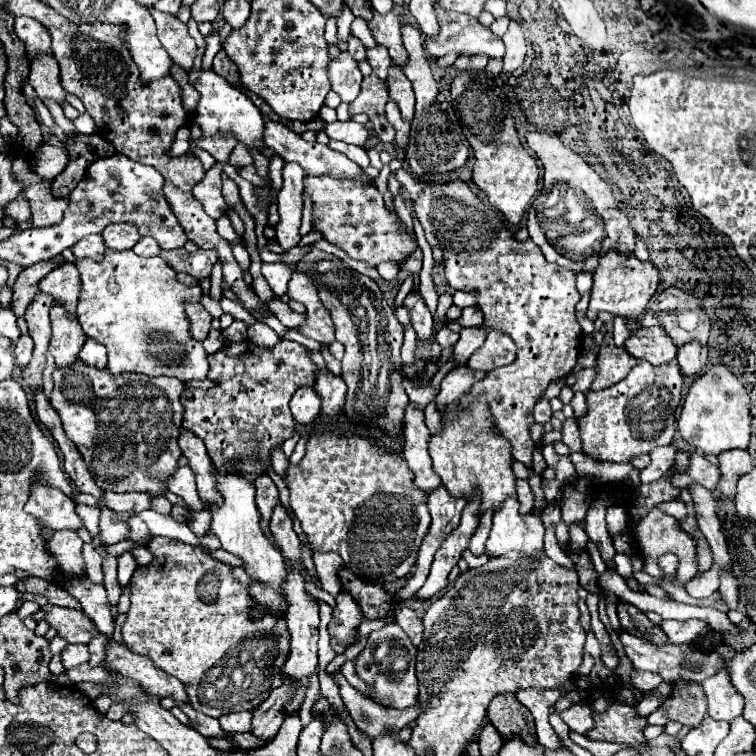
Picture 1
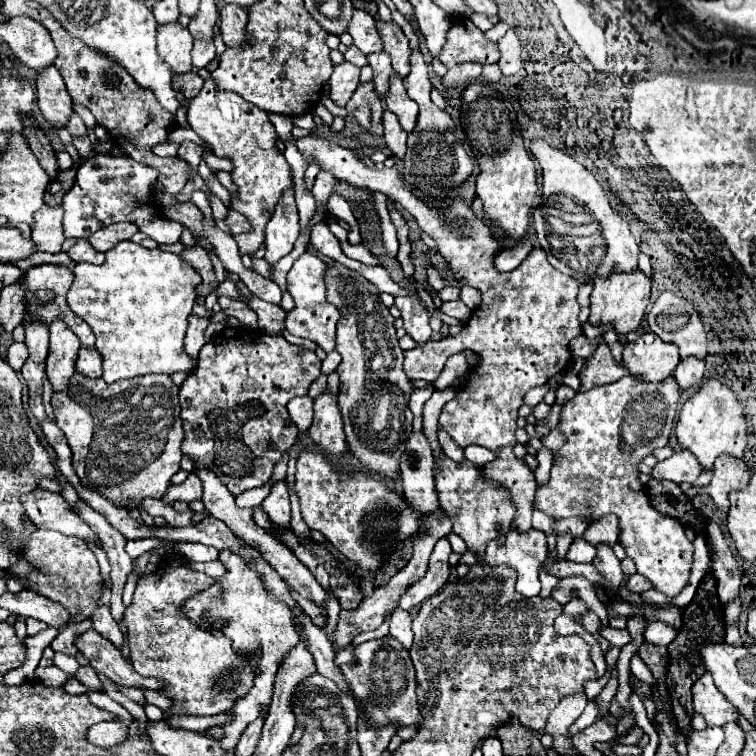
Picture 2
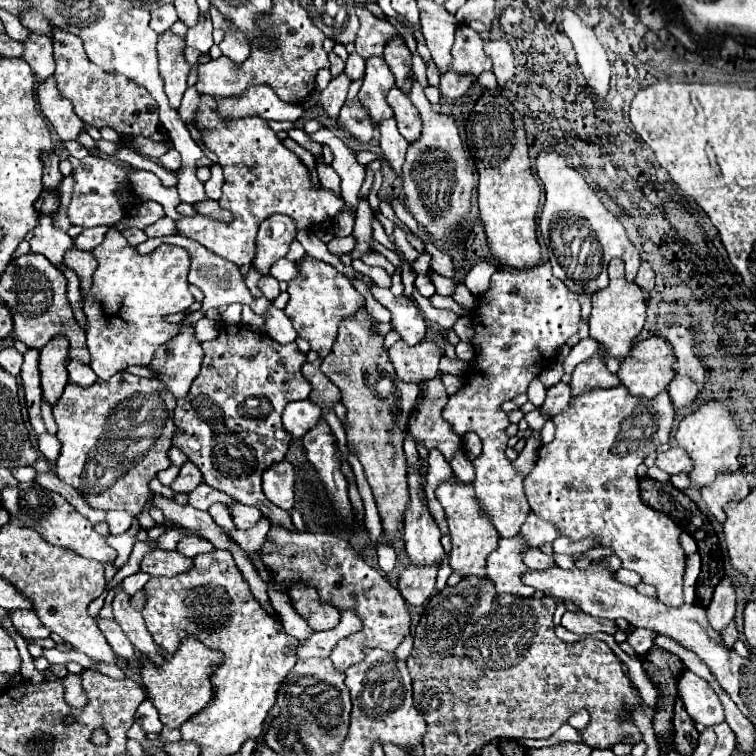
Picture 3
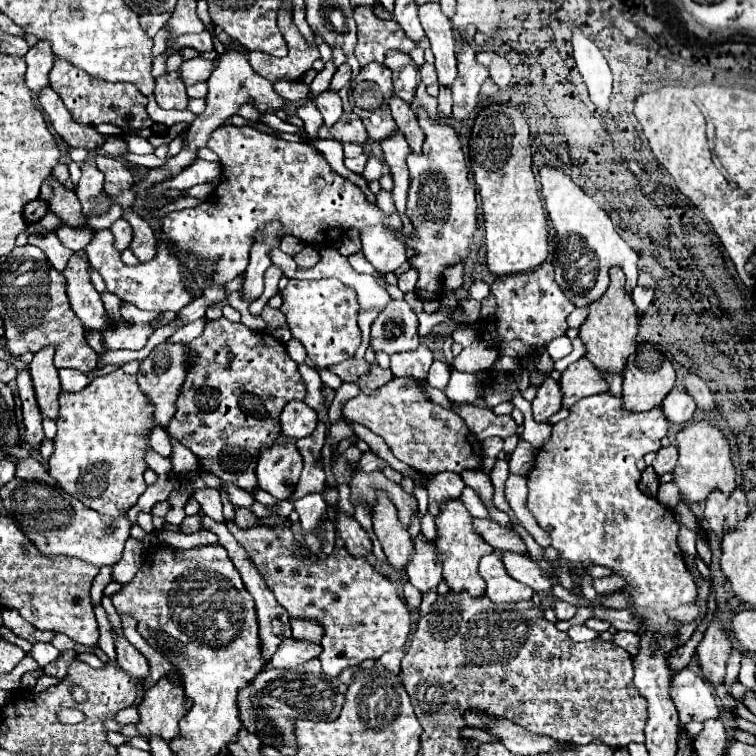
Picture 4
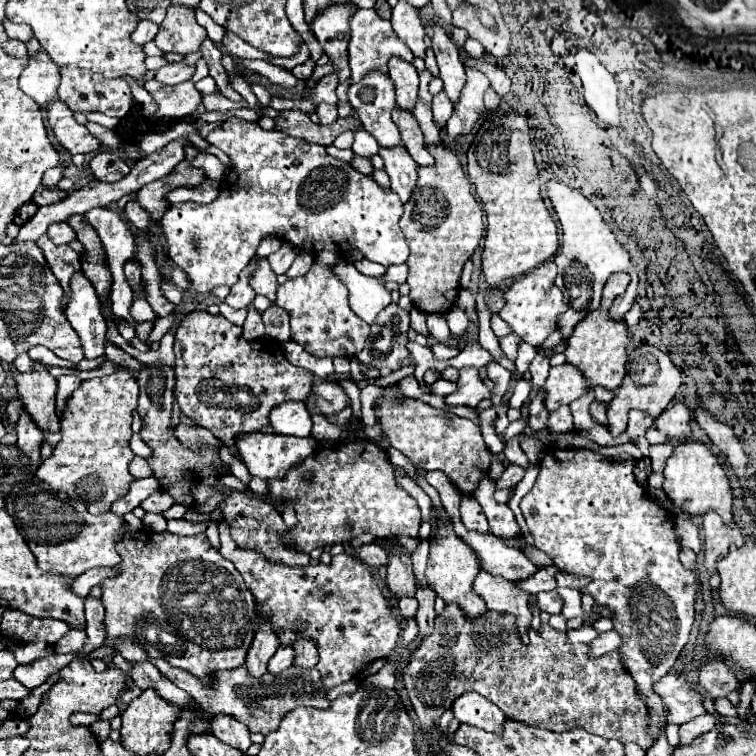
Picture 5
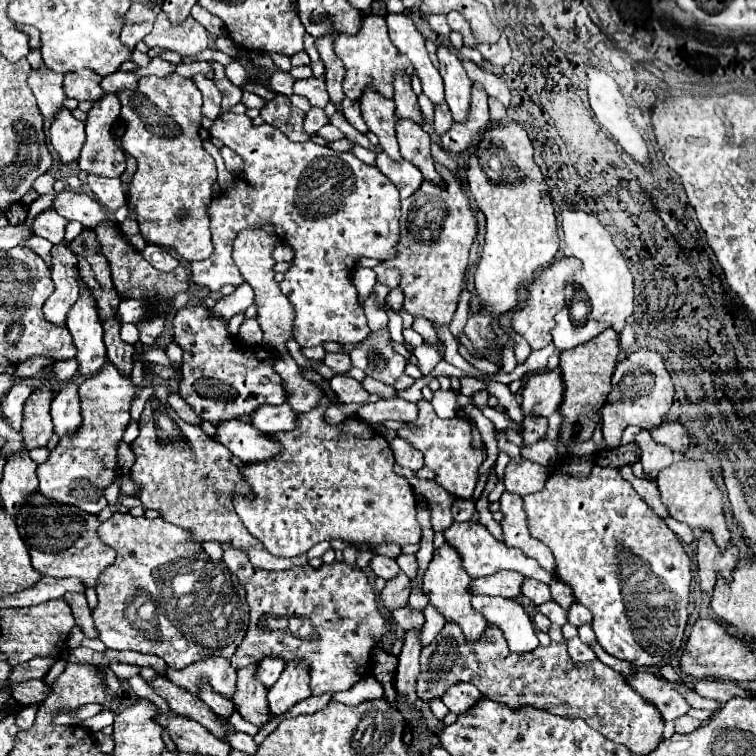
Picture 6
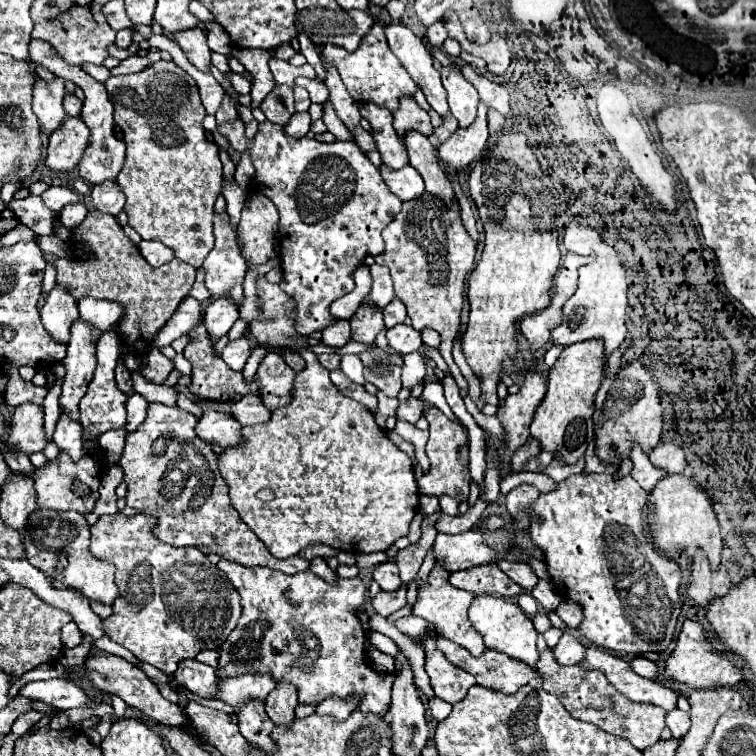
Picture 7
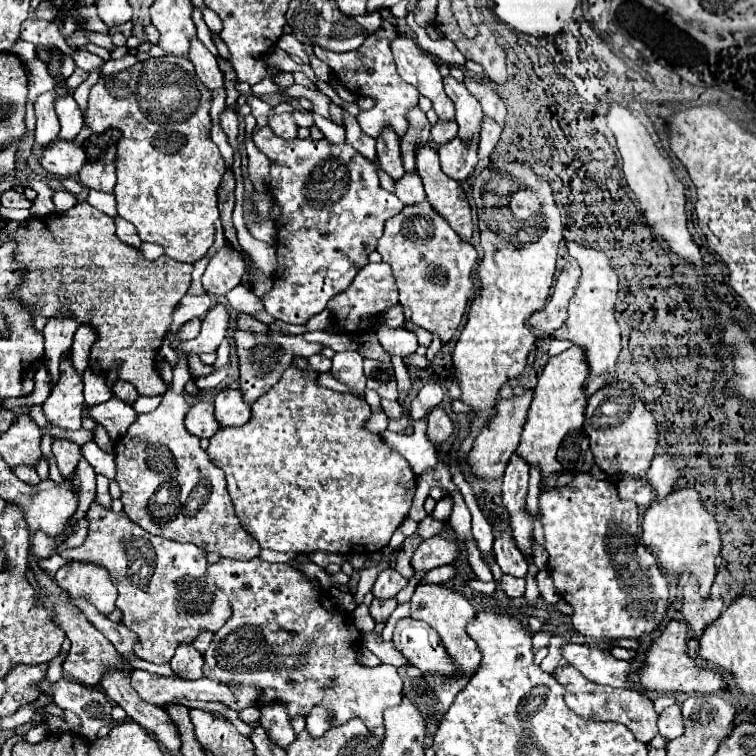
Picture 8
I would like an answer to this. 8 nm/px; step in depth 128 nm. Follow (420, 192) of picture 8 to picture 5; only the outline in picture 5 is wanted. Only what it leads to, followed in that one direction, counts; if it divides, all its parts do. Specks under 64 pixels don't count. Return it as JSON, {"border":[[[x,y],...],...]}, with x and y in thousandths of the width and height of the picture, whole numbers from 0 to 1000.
{"border":[[[529,190],[521,196],[503,196],[503,206],[511,220],[511,230],[516,233],[519,251],[526,257],[532,267],[540,267],[548,246],[550,246],[550,222],[553,217],[545,212],[540,198]]]}

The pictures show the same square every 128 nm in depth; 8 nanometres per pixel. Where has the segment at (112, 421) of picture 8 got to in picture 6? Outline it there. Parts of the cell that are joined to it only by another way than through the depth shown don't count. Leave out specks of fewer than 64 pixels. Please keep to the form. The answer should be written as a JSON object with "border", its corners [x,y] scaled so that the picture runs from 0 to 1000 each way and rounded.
{"border":[[[159,585],[159,590],[156,590],[156,616],[159,616],[159,622],[172,624],[172,619],[177,616],[177,608],[180,608],[180,603],[177,603],[175,593],[167,585]]]}

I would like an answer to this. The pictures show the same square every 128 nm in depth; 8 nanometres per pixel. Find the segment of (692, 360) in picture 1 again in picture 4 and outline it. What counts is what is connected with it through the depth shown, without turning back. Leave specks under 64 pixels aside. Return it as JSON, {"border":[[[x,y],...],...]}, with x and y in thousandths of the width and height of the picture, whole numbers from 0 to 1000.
{"border":[[[892,511],[876,529],[876,540],[886,561],[907,561],[915,553],[921,534],[905,511]]]}

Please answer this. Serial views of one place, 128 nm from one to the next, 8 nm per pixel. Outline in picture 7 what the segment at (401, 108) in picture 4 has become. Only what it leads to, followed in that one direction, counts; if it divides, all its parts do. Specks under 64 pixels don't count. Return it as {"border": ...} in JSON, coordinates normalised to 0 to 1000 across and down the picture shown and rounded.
{"border":[[[537,175],[534,180],[534,193],[542,209],[542,220],[548,220],[556,233],[563,241],[563,251],[582,259],[582,265],[587,265],[590,270],[598,270],[601,265],[601,251],[595,238],[587,233],[587,225],[582,220],[582,212],[577,206],[574,193],[569,190],[569,185],[556,177],[556,175]]]}

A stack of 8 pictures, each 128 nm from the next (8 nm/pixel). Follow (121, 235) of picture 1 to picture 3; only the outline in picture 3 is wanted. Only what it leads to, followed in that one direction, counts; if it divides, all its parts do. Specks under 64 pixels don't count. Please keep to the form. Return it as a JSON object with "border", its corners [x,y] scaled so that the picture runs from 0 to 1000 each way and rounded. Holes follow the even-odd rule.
{"border":[[[190,267],[185,275],[183,275],[183,280],[180,280],[180,286],[177,288],[161,288],[159,294],[156,294],[156,299],[151,299],[153,304],[169,304],[169,302],[193,302],[193,299],[198,299],[198,296],[204,296],[209,288],[214,288],[217,286],[217,278],[214,278],[214,272],[209,270],[209,267]],[[140,299],[116,302],[116,304],[111,304],[111,307],[98,317],[98,323],[101,323],[101,328],[108,328],[108,331],[124,331],[127,325],[135,323],[135,317],[138,317],[138,312],[140,312],[143,304],[146,304],[146,302],[140,302]]]}

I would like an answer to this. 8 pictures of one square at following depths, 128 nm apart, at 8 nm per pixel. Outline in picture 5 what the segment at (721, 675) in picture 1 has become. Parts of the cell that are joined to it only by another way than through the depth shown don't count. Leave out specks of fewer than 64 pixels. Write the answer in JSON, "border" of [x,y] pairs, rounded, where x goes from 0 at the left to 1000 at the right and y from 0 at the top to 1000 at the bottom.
{"border":[[[884,892],[873,905],[868,905],[868,918],[884,934],[884,955],[907,958],[915,950],[934,944],[929,931],[929,918],[913,905],[905,892]]]}

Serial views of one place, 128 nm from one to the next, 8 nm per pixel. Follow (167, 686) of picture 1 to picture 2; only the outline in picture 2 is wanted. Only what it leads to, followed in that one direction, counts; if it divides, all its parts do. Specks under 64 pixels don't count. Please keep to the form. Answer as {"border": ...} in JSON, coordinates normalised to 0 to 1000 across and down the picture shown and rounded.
{"border":[[[116,833],[101,847],[103,860],[119,873],[119,881],[127,889],[140,892],[146,899],[151,899],[159,907],[172,907],[172,910],[198,910],[198,913],[212,913],[217,907],[214,899],[209,897],[190,897],[185,894],[169,870],[164,870],[161,860],[148,854],[143,847],[138,847],[130,836]]]}

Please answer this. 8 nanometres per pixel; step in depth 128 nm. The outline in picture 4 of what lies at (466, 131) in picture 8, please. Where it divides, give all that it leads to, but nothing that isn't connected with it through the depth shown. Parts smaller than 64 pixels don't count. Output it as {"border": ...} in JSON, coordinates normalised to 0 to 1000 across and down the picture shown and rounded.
{"border":[[[558,5],[556,29],[571,58],[574,87],[579,95],[579,108],[598,114],[603,103],[603,71],[601,71],[601,37],[598,29],[585,19],[582,5]]]}

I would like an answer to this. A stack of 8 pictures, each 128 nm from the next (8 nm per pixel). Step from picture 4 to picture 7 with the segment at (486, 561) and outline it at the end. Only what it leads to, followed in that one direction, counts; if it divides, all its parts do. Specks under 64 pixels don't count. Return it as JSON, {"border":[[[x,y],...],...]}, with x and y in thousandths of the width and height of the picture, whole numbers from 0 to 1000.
{"border":[[[630,788],[622,802],[622,820],[630,833],[640,841],[643,857],[656,857],[659,862],[667,862],[672,868],[680,868],[683,873],[693,873],[696,878],[704,878],[709,884],[712,862],[709,862],[709,831],[704,820],[690,810],[690,804],[677,796],[659,788]]]}

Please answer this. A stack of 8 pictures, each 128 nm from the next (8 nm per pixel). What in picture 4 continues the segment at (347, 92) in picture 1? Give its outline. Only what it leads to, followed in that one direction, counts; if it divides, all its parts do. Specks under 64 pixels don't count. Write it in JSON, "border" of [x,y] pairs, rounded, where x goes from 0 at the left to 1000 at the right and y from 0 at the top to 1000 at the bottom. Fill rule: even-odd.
{"border":[[[368,106],[362,111],[362,119],[378,130],[378,132],[405,132],[410,130],[410,114],[405,114],[402,108],[376,108],[376,106]],[[429,119],[418,127],[418,140],[429,153],[429,164],[437,169],[439,164],[447,161],[447,156],[452,153],[452,132],[447,127],[447,122],[439,119]]]}

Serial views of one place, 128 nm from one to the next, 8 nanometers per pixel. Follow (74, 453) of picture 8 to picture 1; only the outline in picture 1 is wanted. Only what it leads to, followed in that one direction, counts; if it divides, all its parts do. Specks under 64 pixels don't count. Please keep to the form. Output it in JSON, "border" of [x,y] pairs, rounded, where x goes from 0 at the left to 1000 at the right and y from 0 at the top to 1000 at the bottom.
{"border":[[[114,447],[108,463],[106,463],[106,476],[111,476],[114,481],[122,481],[127,487],[138,487],[140,484],[140,460],[138,455],[122,450],[122,447]]]}

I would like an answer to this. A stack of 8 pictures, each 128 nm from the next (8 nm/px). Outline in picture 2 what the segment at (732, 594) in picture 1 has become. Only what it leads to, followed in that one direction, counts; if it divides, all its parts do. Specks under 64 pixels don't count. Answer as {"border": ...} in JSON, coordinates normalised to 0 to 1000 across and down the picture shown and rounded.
{"border":[[[971,791],[968,796],[963,796],[960,799],[960,807],[958,807],[958,815],[960,815],[960,825],[968,825],[968,823],[974,823],[976,820],[976,815],[979,815],[979,791]]]}

